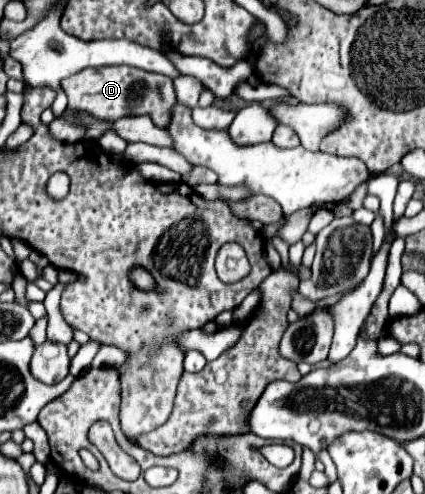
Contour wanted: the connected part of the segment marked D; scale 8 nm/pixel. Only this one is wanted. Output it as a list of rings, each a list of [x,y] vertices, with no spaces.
[[[129,65],[83,69],[81,73],[63,79],[61,87],[69,99],[67,109],[71,113],[89,113],[99,121],[117,121],[127,115],[149,115],[157,127],[165,129],[169,125],[173,105],[177,103],[173,79]]]

